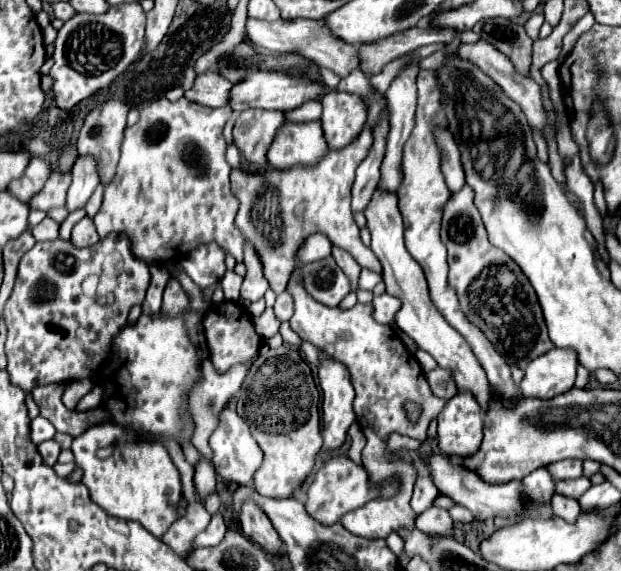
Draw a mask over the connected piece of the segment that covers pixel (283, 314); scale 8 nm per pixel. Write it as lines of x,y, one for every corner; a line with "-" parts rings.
282,292
282,294
276,298
276,302
274,302
274,312
276,312
276,318
278,318
280,322
290,320
290,316
292,316
292,296
290,296
288,292

